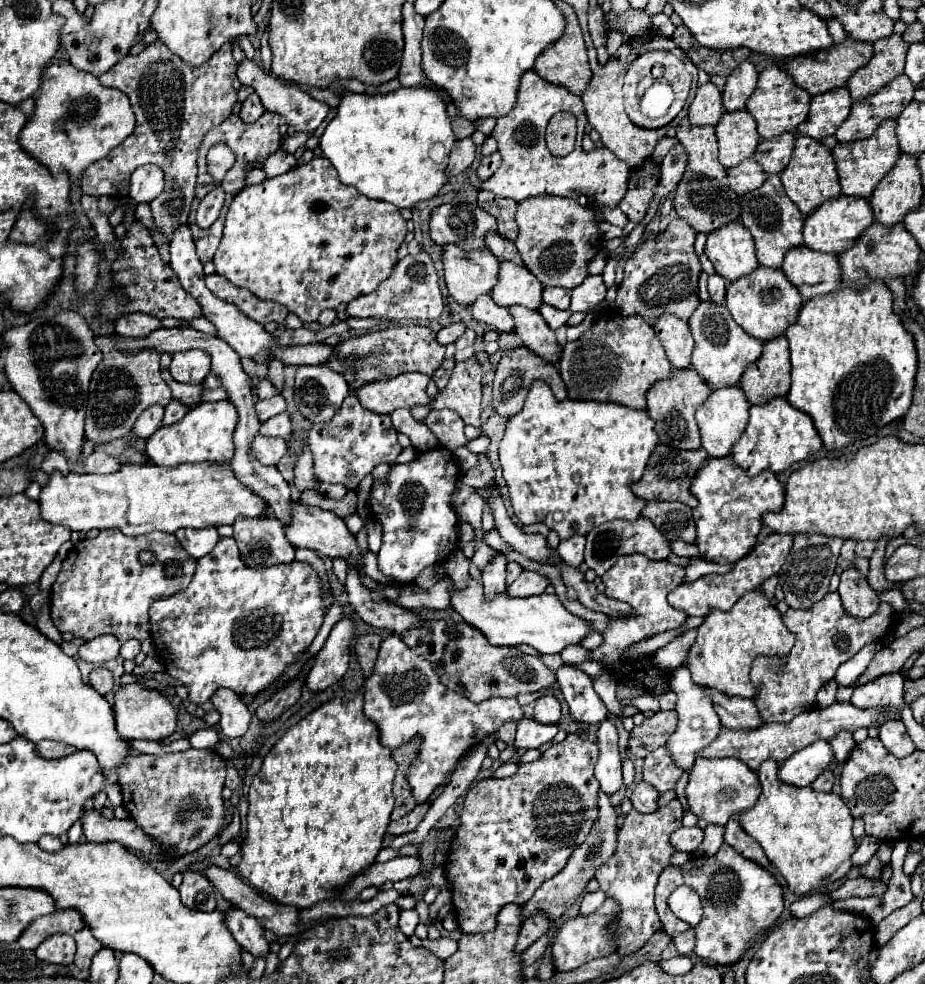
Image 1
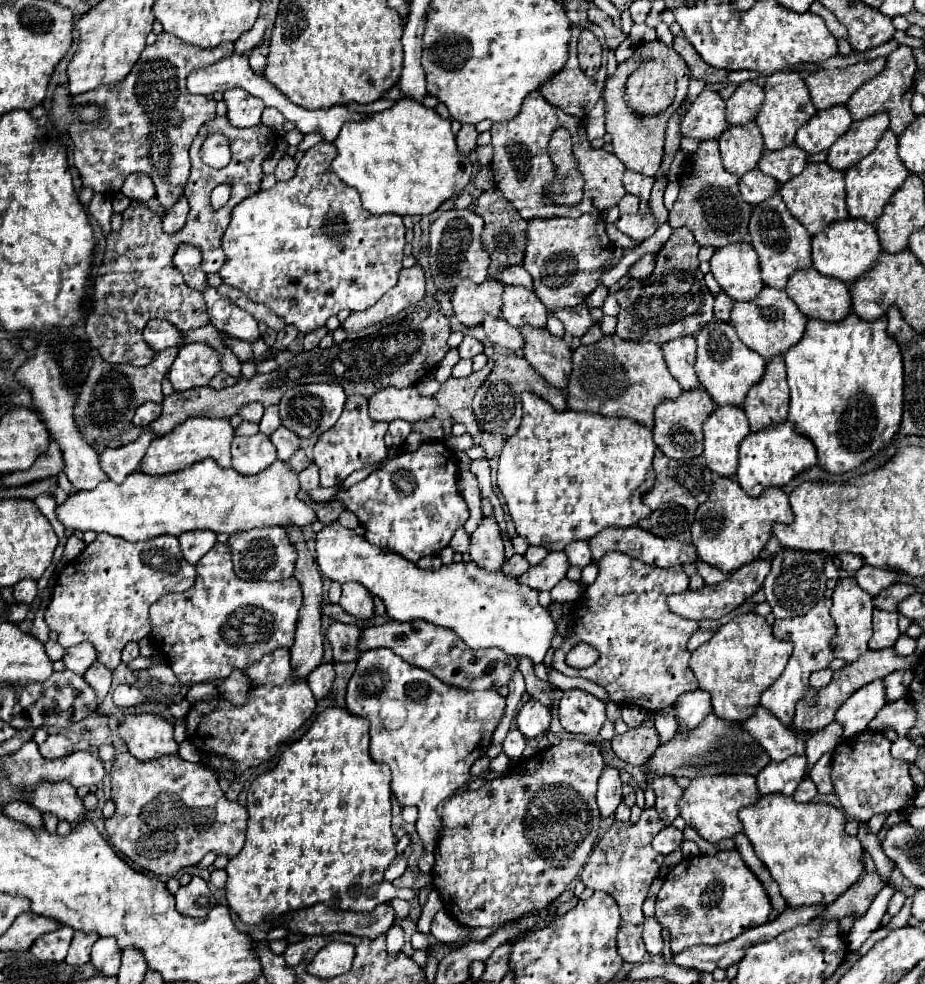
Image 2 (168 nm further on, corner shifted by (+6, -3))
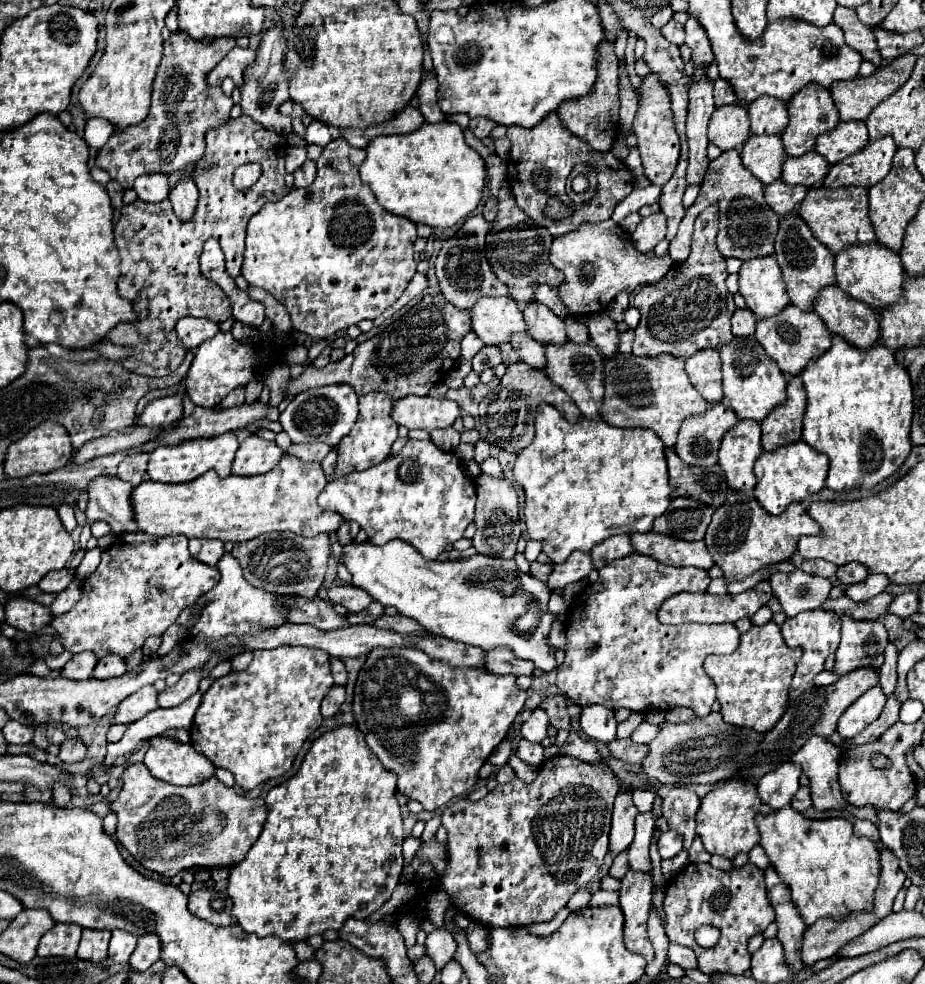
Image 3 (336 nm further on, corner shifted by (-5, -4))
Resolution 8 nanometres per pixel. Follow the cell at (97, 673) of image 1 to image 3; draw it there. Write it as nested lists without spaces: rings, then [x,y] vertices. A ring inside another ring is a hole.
[[[106,655],[98,661],[94,669],[96,679],[112,679],[112,677],[122,677],[126,673],[126,661],[116,657],[116,655]]]

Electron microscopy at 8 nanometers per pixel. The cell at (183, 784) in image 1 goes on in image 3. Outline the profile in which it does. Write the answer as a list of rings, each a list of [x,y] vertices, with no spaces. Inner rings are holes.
[[[144,763],[124,769],[122,791],[110,807],[118,815],[116,839],[138,863],[164,877],[192,867],[234,867],[246,857],[266,821],[262,799],[240,797],[216,777],[182,787],[152,777]]]

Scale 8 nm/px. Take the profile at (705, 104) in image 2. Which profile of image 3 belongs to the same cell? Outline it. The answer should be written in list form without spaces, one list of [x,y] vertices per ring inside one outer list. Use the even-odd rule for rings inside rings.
[[[720,105],[708,121],[708,139],[722,151],[740,149],[748,139],[750,123],[744,105]]]

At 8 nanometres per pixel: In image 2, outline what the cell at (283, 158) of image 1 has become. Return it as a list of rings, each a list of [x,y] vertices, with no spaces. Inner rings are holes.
[[[285,156],[277,168],[275,168],[275,178],[277,180],[289,180],[295,176],[295,170],[297,170],[297,162],[291,158],[291,156]]]

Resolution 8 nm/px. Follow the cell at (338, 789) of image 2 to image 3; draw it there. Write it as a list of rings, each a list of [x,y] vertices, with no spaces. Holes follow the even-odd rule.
[[[340,725],[340,727],[320,735],[318,739],[314,739],[300,769],[298,769],[298,773],[294,777],[290,777],[288,781],[284,781],[284,783],[280,783],[268,791],[268,795],[266,795],[268,819],[264,823],[264,829],[262,829],[260,837],[256,839],[256,843],[252,845],[252,849],[248,851],[248,855],[244,857],[244,861],[240,861],[238,865],[234,865],[230,869],[228,895],[234,901],[232,915],[238,919],[238,925],[246,933],[256,933],[258,937],[276,935],[284,941],[304,941],[310,935],[322,935],[326,929],[340,929],[340,923],[344,923],[344,919],[348,919],[348,917],[366,919],[374,911],[378,911],[390,899],[394,887],[400,881],[402,867],[404,867],[402,845],[405,835],[402,831],[403,817],[400,815],[400,805],[396,799],[396,779],[398,779],[398,775],[392,771],[386,771],[384,765],[376,759],[376,755],[372,755],[372,751],[366,745],[364,733],[356,725]]]

